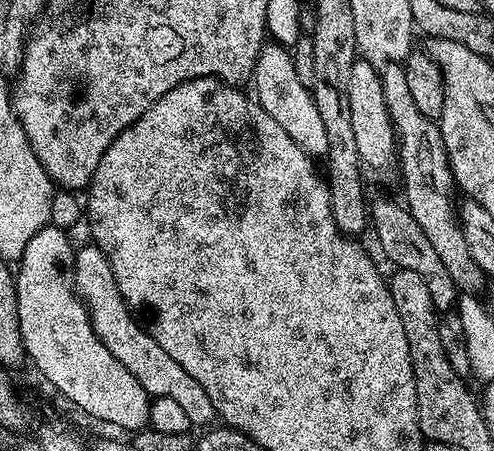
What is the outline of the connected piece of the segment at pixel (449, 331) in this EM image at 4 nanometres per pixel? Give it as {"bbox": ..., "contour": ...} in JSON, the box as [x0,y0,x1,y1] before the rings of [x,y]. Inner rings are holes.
{"bbox":[368,198,470,376],"contour":[[[386,198],[371,199],[368,206],[368,218],[372,232],[374,230],[381,250],[385,256],[394,264],[397,269],[411,270],[426,280],[430,290],[433,306],[438,315],[438,331],[440,332],[440,344],[444,344],[444,354],[456,368],[456,372],[463,376],[470,374],[468,364],[468,352],[464,344],[464,324],[460,324],[460,316],[457,309],[454,309],[460,291],[448,273],[448,268],[441,263],[440,256],[436,253],[436,248],[425,235],[420,224],[416,223],[415,217],[405,205],[396,204]]]}

